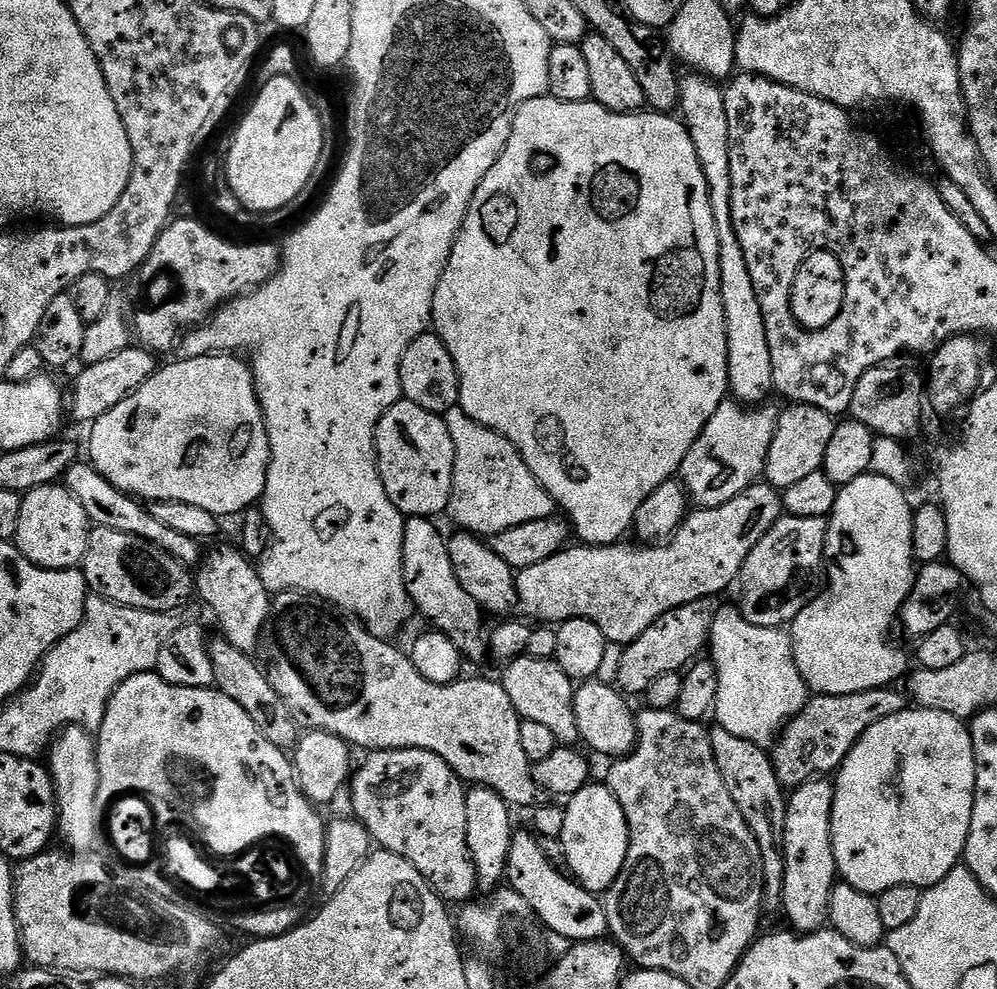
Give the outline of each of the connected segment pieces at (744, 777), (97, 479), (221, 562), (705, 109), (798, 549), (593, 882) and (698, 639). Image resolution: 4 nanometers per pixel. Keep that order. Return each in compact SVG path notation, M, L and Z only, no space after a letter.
M719 726L709 731L708 737L714 750L714 762L718 762L718 770L722 770L722 782L726 782L726 790L730 790L734 806L742 810L742 818L746 818L746 826L750 826L762 850L764 899L769 905L779 905L784 885L784 827L788 809L786 789L778 782L771 755L761 745L746 742L746 738L738 738L738 734L730 734L730 730Z
M77 462L71 464L62 477L62 484L70 494L74 494L74 498L78 498L78 502L82 502L89 521L95 527L118 530L122 534L142 538L146 542L166 550L166 554L170 554L170 558L182 562L184 567L189 570L195 569L201 563L201 541L186 538L186 534L178 534L174 529L165 526L158 518L154 518L152 509L147 503L118 490L99 470L93 468L91 463Z
M224 544L209 556L207 553L195 573L194 588L220 623L223 639L238 646L238 650L252 654L256 644L258 648L261 643L264 625L268 623L270 594L262 582L259 567L239 547L236 548Z
M699 74L685 75L680 81L679 115L682 117L686 130L690 134L690 142L694 142L694 151L698 154L698 162L702 162L702 174L706 174L706 190L710 190L710 210L714 210L714 226L718 226L718 270L720 271L720 293L722 294L722 310L726 314L726 338L728 339L728 391L735 399L745 406L760 406L765 403L768 395L773 395L772 379L774 365L770 363L770 342L766 342L766 322L762 322L762 306L758 306L758 294L754 290L754 282L750 278L750 270L746 267L746 258L742 255L742 246L738 243L738 234L734 234L734 218L730 218L730 122L726 119L726 102L724 88L715 80Z
M781 515L762 542L750 550L734 585L735 603L746 622L754 626L784 628L791 625L802 610L806 610L813 598L819 596L826 572L824 547L827 533L828 522L825 518Z
M590 782L578 794L567 797L564 808L564 825L558 841L564 847L564 860L568 863L567 871L571 873L577 884L581 884L588 892L603 894L618 878L628 853L628 823L626 814L622 814L622 806L618 806L618 798L608 789L607 783Z
M712 598L686 602L686 606L678 606L658 618L646 634L621 651L624 653L616 664L615 687L629 697L639 697L661 674L683 673L703 653L700 651L709 647L717 607L717 601Z

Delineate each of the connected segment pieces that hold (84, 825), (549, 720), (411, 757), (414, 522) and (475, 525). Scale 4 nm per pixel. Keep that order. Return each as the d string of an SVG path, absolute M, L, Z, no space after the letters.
M69 726L53 739L46 756L46 767L52 774L52 785L56 787L59 835L64 835L69 849L80 854L87 853L91 849L88 847L96 844L96 804L100 785L96 745L97 741L89 729Z
M525 654L517 660L507 661L505 668L508 669L502 675L502 683L521 720L533 720L547 726L554 733L557 745L575 745L580 740L578 722L574 718L577 685L564 673L562 666L558 666L555 659L543 660Z
M391 748L381 752L369 751L365 756L368 757L361 764L359 761L358 767L350 777L350 792L352 788L351 815L366 826L366 830L372 835L373 841L383 851L393 852L396 856L406 858L406 862L410 862L410 866L414 866L414 870L418 870L418 874L422 874L422 878L426 878L426 882L437 892L441 900L452 906L463 906L471 901L477 895L475 892L478 892L478 885L476 883L476 867L472 861L470 846L466 842L466 798L468 794L464 781L454 774L454 770L450 770L450 766L446 766L446 762L442 762L442 758L438 758L438 754L434 754L430 750Z
M410 516L405 519L402 534L402 570L404 585L408 597L412 600L413 609L420 612L429 620L435 631L446 634L458 646L465 661L480 664L489 659L486 627L484 628L485 613L462 590L462 582L458 582L458 574L454 574L454 566L450 562L450 550L445 533L440 533L435 519L427 516Z
M457 406L443 413L450 438L454 438L454 482L447 515L457 529L481 538L491 538L497 532L522 526L522 522L538 522L553 515L550 494L530 474L530 466L520 457L520 451L502 434L469 418Z

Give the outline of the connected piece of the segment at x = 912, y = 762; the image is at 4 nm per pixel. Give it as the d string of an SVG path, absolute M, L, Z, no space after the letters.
M919 706L909 707L890 718L882 718L882 722L874 722L874 726L870 726L870 730L866 730L866 734L858 738L854 750L850 750L850 754L835 773L834 787L836 793L832 803L832 849L839 879L845 884L854 886L854 890L873 898L890 890L890 886L914 886L921 890L933 888L935 884L942 882L942 878L946 878L946 874L950 874L950 870L954 870L961 863L966 838L970 834L970 818L974 814L976 793L976 763L969 725L950 714L942 714Z

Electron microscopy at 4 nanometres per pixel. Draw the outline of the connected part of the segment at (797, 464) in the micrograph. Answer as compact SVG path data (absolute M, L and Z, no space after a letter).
M792 404L780 413L774 438L770 442L770 454L766 458L763 479L777 490L795 486L801 478L821 471L826 458L826 446L834 434L837 421L828 412L809 404Z

